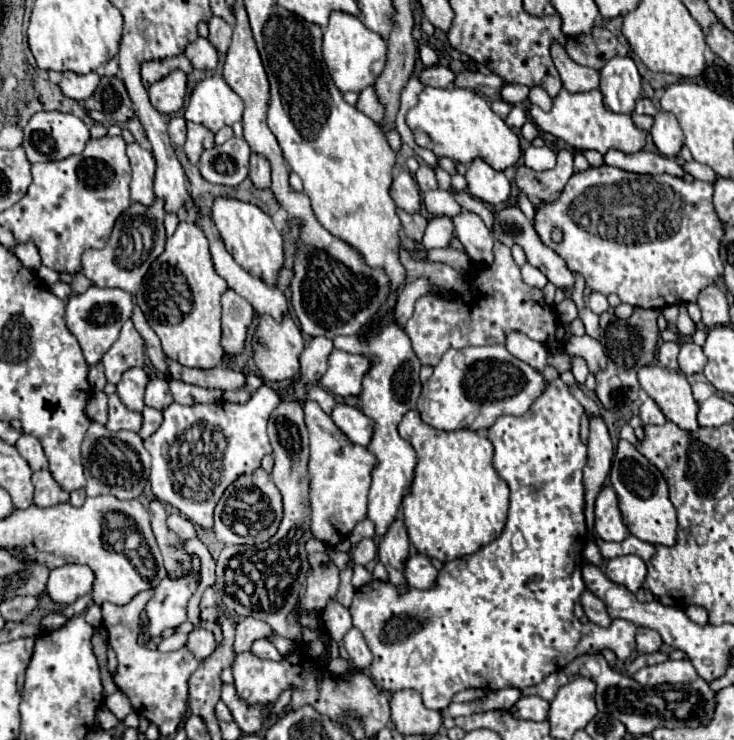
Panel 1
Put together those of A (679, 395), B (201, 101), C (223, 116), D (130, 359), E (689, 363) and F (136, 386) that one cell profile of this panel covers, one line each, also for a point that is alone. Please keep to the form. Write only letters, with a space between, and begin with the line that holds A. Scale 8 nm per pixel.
A
B C
D
E
F

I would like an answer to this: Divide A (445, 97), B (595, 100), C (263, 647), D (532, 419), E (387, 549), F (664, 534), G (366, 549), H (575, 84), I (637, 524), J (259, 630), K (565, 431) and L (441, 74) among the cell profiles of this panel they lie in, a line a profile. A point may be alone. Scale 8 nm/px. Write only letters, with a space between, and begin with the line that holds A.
A
B
C
D K
E
F I
G
H
J
L

